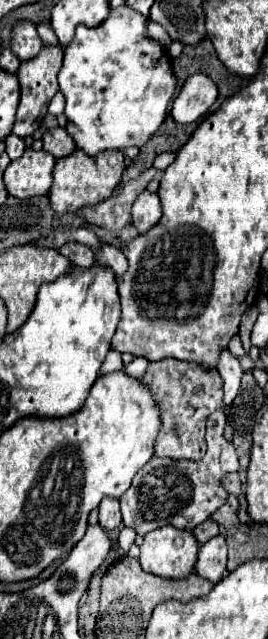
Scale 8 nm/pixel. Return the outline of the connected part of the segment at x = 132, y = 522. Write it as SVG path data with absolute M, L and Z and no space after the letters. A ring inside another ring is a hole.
M222 409L214 411L208 417L206 427L206 443L208 451L198 461L174 461L174 459L158 459L152 457L134 477L130 489L120 497L122 521L126 527L132 527L138 535L146 535L164 525L172 525L176 529L192 531L196 525L206 521L218 507L222 507L228 499L228 491L222 485L222 479L228 473L238 471L238 455L230 441L224 439L222 431L226 425L226 415Z

